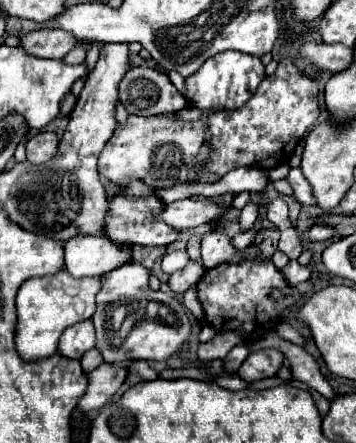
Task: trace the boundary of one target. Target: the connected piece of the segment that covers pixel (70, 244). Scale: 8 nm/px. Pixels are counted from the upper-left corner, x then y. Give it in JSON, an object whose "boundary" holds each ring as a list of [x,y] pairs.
{"boundary":[[[76,236],[64,244],[64,270],[74,278],[100,276],[130,262],[128,250],[116,250],[104,238]]]}

